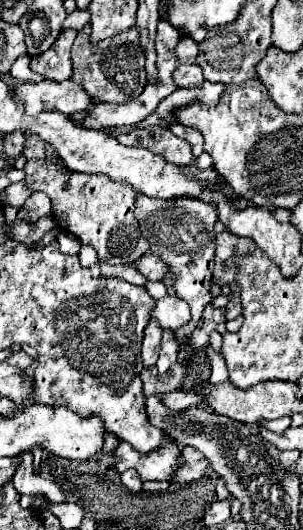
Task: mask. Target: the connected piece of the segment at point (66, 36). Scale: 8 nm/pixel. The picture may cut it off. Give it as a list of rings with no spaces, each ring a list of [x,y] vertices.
[[[63,29],[61,35],[57,37],[57,41],[53,43],[53,47],[49,47],[49,51],[31,59],[31,63],[29,63],[31,71],[35,71],[43,79],[51,79],[51,81],[69,79],[71,77],[69,51],[71,51],[75,37],[77,37],[75,29]]]

